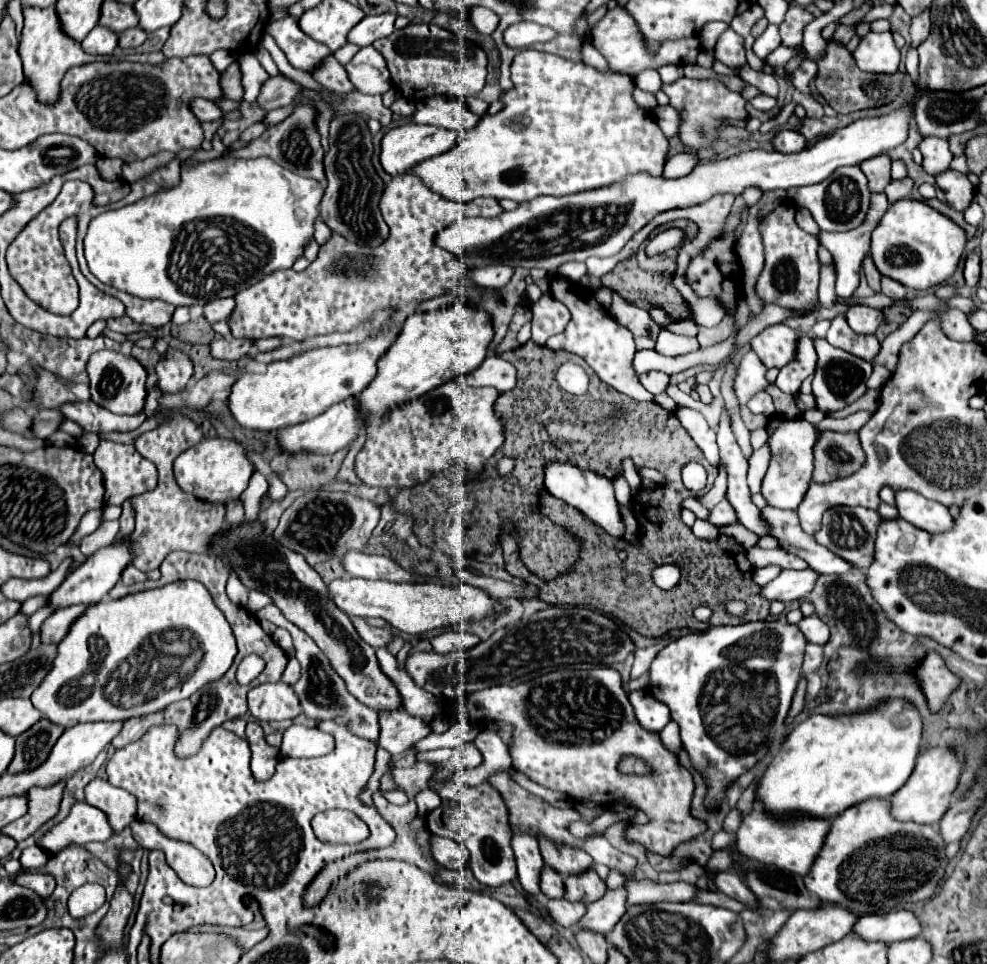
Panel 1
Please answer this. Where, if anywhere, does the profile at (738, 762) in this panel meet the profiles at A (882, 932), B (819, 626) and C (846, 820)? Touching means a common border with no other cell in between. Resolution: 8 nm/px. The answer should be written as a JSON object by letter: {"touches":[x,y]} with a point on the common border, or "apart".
{"A":"apart","B":{"touches":[801,633]},"C":"apart"}

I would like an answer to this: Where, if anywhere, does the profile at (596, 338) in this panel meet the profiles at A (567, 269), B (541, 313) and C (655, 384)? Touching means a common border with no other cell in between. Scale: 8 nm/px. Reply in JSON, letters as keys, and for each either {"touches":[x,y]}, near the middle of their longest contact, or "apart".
{"A":{"touches":[566,278]},"B":{"touches":[569,319]},"C":{"touches":[644,386]}}

